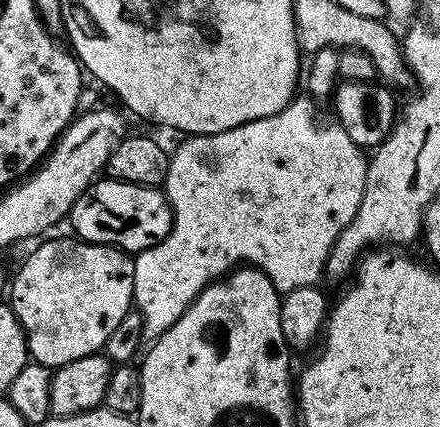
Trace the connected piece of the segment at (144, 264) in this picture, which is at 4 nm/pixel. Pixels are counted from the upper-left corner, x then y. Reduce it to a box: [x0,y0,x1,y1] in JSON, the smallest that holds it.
[134,96,368,308]

